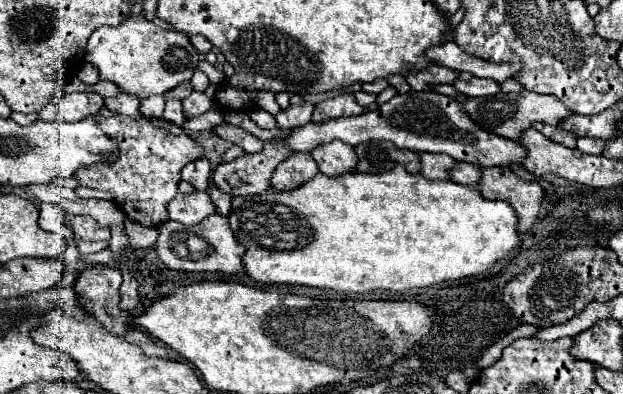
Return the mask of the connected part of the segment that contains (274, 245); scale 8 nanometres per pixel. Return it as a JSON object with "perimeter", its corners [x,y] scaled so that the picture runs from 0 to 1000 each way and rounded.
{"perimeter":[[[634,421],[624,437],[615,442],[579,442],[579,437],[557,437],[544,447],[522,447],[509,442],[496,462],[477,472],[474,482],[457,482],[457,487],[429,487],[416,497],[393,497],[393,503],[374,503],[371,543],[368,543],[368,569],[377,594],[377,604],[396,629],[390,645],[390,675],[400,706],[409,716],[422,721],[483,721],[483,726],[509,726],[509,731],[528,731],[554,746],[583,746],[596,741],[605,731],[618,736],[657,736],[657,731],[679,731],[692,721],[705,721],[714,711],[734,711],[759,695],[772,695],[785,685],[801,655],[807,655],[820,629],[830,624],[833,599],[830,599],[830,548],[823,543],[823,528],[814,513],[795,513],[795,508],[778,508],[766,492],[766,482],[730,467],[724,457],[689,457],[676,442],[657,442],[647,421]]]}

